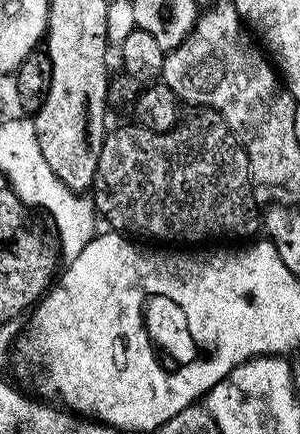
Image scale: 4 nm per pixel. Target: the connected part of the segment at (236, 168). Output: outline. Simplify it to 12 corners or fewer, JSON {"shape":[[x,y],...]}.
{"shape":[[217,111],[107,134],[111,230],[166,241],[261,228],[248,153]]}

